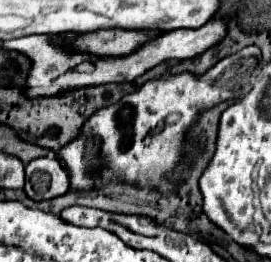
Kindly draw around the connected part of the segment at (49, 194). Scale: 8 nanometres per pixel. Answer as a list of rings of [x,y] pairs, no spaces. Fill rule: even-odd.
[[[42,156],[26,164],[26,194],[32,200],[50,200],[70,190],[68,172],[58,158]]]

